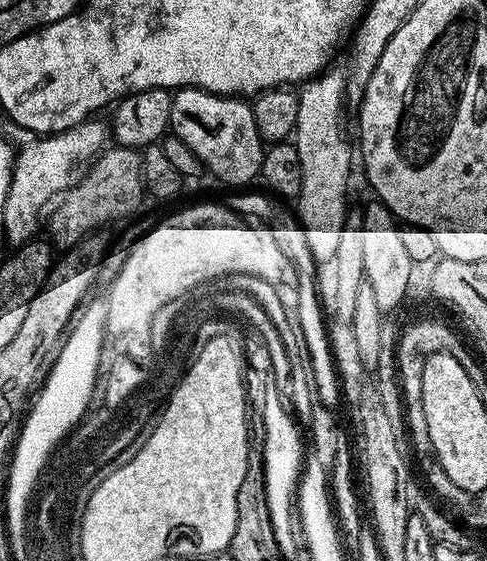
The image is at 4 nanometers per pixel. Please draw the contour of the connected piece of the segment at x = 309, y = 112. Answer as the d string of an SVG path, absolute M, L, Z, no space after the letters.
M326 70L300 88L297 100L299 117L295 128L299 165L303 169L299 223L304 228L311 253L321 265L332 264L336 257L339 233L343 230L347 212L345 190L349 187L349 162L353 159L349 143L345 140L345 127L341 124L341 107L346 106L346 72L333 70Z

